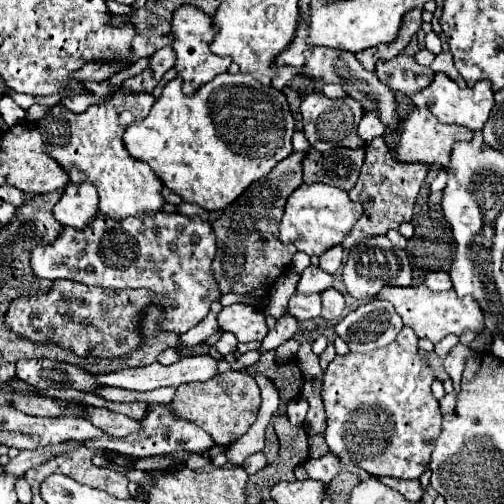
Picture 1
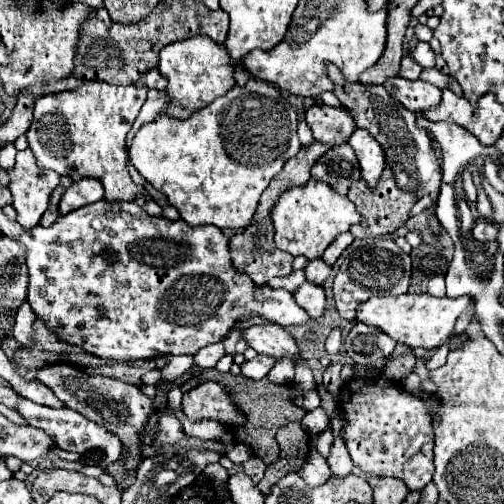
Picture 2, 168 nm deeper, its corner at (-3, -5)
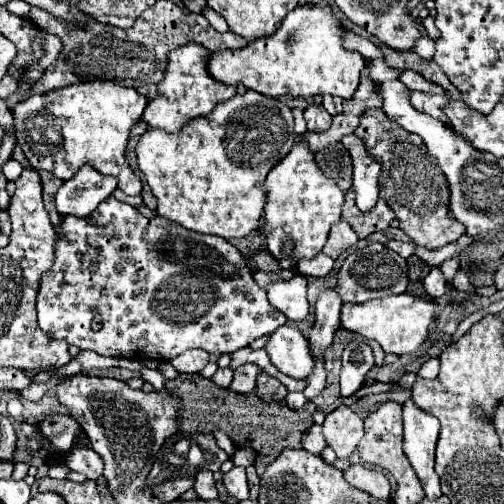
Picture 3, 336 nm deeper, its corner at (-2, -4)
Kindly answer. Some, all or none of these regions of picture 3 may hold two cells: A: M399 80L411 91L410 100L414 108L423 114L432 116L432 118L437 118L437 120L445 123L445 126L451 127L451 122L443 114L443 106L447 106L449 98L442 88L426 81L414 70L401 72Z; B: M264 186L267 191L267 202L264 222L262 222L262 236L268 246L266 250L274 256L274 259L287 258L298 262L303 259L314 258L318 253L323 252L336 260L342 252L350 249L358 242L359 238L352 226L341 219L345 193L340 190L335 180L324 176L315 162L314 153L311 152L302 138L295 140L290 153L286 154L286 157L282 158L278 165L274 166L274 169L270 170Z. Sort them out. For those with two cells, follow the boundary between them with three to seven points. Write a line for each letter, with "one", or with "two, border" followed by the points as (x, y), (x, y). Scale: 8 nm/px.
A: two, border (411, 91), (419, 90), (430, 94), (444, 93)
B: two, border (341, 219), (329, 229), (322, 251)

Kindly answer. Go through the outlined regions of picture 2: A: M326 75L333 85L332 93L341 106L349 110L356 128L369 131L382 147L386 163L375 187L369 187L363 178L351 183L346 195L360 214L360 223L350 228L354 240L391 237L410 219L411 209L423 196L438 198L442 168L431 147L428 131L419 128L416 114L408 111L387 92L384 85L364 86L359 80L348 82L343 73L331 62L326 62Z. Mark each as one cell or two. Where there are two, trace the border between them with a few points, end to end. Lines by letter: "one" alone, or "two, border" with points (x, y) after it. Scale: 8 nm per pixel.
A: two, border (386, 162), (390, 165), (398, 186), (405, 190), (413, 191), (418, 198)

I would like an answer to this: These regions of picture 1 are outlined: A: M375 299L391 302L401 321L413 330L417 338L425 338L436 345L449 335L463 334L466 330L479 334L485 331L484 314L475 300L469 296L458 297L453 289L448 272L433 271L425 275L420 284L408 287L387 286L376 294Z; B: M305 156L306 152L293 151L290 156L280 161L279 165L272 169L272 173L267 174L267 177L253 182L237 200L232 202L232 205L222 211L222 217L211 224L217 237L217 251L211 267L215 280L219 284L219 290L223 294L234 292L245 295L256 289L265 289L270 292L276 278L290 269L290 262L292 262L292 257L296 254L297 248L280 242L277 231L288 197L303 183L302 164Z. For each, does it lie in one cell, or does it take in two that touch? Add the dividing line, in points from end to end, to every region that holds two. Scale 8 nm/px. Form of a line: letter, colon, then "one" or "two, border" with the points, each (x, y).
A: two, border (421, 282), (433, 290), (452, 289)
B: one

